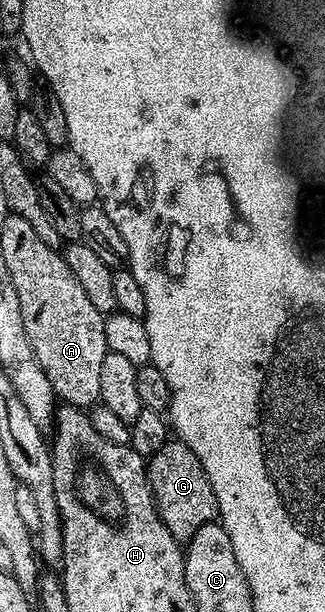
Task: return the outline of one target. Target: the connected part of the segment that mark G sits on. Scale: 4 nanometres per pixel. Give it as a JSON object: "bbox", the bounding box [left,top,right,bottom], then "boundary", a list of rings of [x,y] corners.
{"bbox":[146,439,217,543],"boundary":[[[170,439],[162,447],[162,451],[147,458],[146,464],[148,482],[162,523],[166,523],[170,535],[174,535],[177,541],[187,543],[194,531],[198,531],[198,527],[217,520],[216,496],[206,479],[206,471],[198,455],[194,455],[190,447],[186,447],[179,439]]]}

